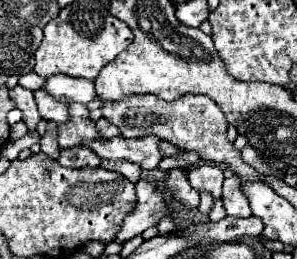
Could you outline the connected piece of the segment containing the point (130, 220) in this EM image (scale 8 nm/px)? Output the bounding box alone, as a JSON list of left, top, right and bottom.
[113,181,169,243]

